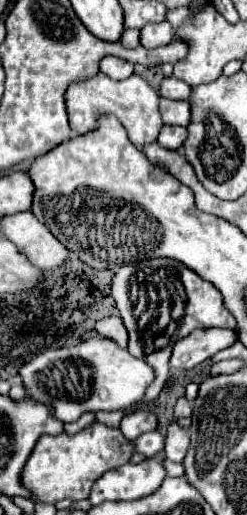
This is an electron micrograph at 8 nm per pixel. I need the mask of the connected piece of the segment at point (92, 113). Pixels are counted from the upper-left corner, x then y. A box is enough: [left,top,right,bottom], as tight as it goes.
[66,74,164,148]

